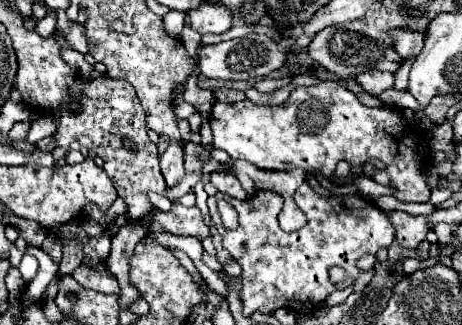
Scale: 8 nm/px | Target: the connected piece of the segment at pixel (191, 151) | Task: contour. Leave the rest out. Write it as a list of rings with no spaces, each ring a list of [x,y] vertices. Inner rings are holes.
[[[186,143],[184,147],[184,167],[186,167],[186,175],[182,179],[182,183],[178,183],[174,189],[166,191],[166,197],[172,201],[176,197],[182,197],[186,193],[192,193],[194,185],[202,179],[202,169],[204,165],[212,159],[210,151],[204,149],[204,145],[194,145],[194,143]]]

